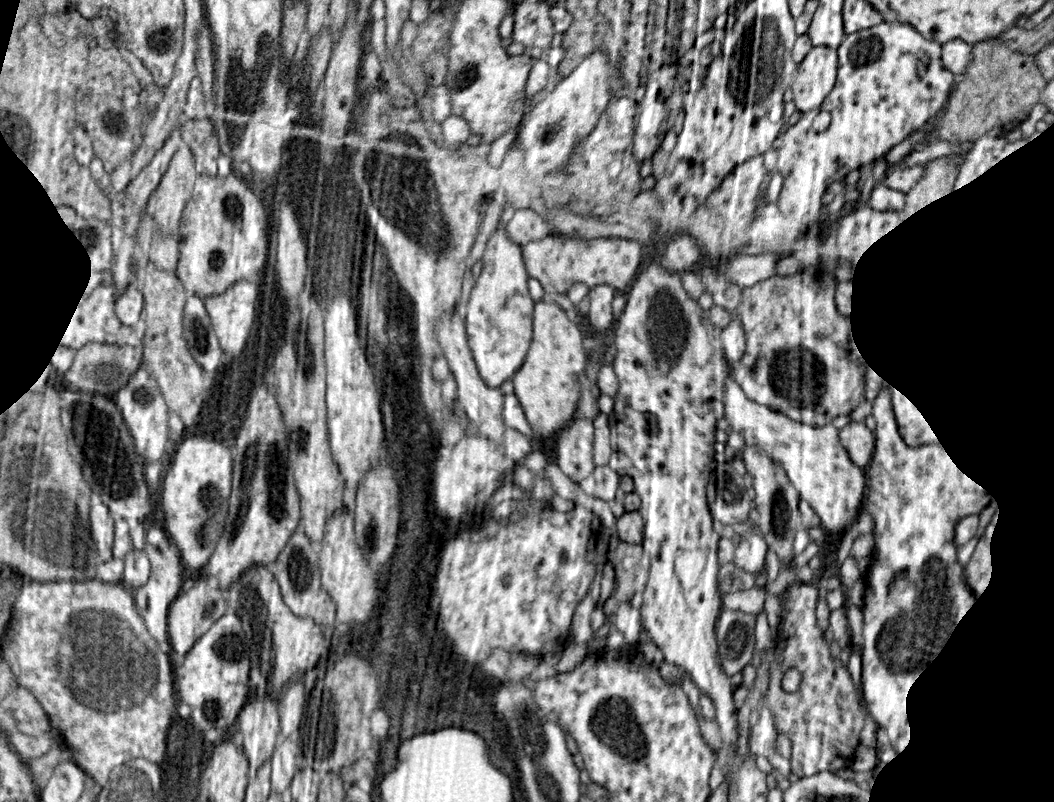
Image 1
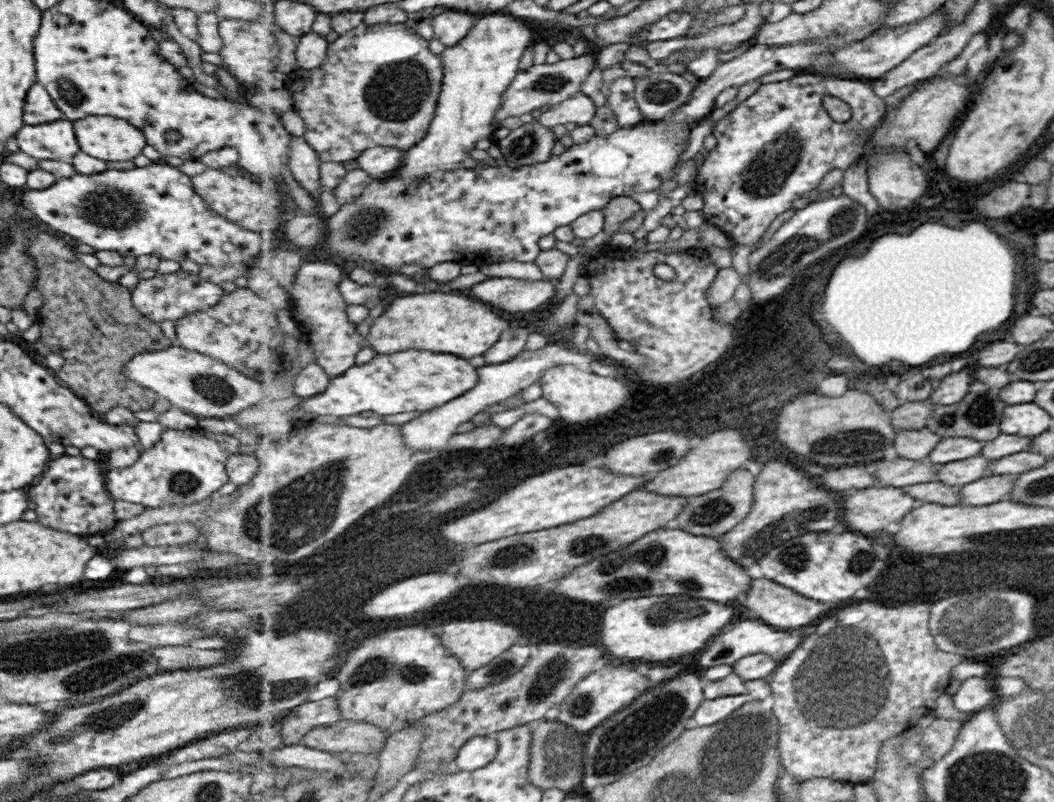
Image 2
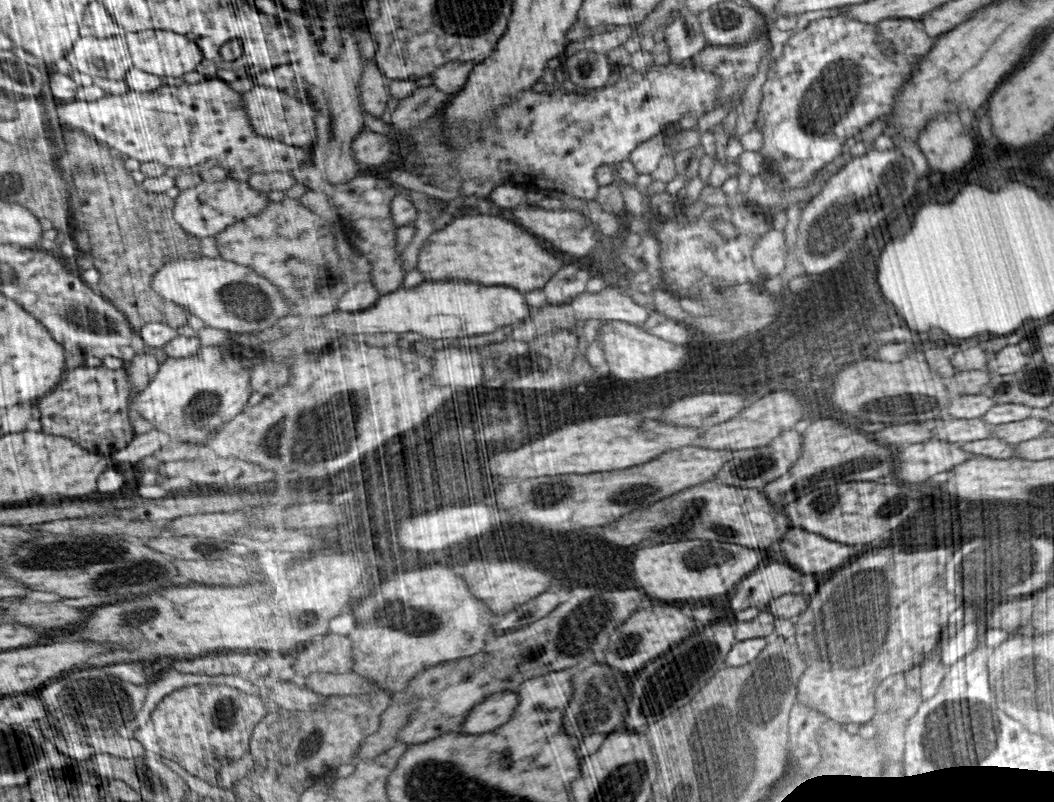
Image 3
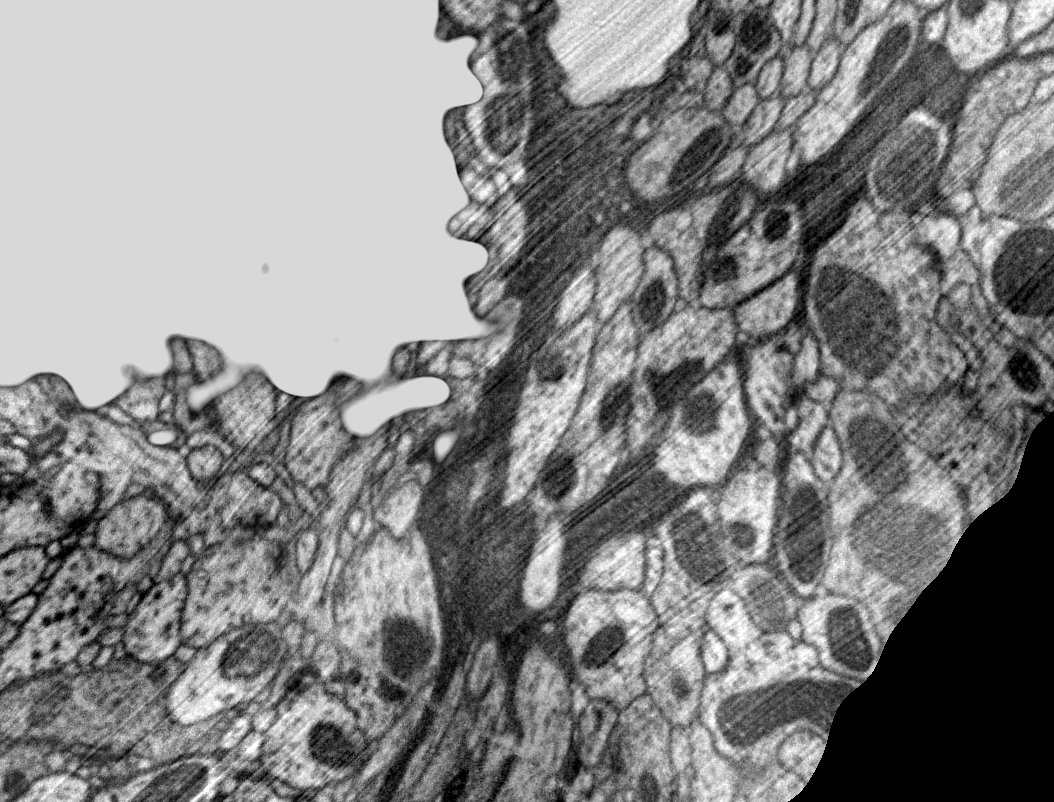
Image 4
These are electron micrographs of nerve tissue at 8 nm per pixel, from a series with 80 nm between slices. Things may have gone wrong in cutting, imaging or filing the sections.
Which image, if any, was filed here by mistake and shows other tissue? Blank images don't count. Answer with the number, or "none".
none

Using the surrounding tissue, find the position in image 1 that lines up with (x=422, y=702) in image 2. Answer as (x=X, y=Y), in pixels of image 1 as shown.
(x=189, y=261)

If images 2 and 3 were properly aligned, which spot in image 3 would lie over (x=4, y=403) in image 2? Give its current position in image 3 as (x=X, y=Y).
(x=35, y=310)

